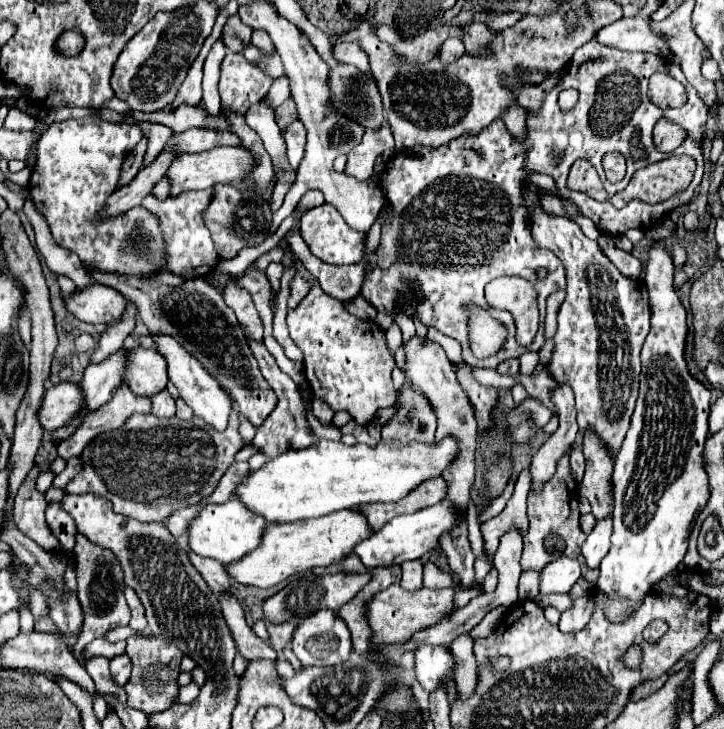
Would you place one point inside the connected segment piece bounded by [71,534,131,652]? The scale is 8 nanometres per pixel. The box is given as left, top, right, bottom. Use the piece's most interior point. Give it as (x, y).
(100, 586)

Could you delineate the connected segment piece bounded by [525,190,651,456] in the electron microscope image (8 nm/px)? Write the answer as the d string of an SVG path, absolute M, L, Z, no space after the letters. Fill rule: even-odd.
M531 190L525 192L525 200L529 202L529 212L531 212L531 232L541 248L549 248L565 266L565 276L567 276L567 298L561 304L559 310L559 328L557 334L553 336L555 340L555 352L549 362L549 372L559 384L569 384L575 392L575 402L577 402L577 422L581 430L587 430L589 426L601 436L601 440L609 446L611 454L621 448L627 428L629 428L629 418L635 408L635 400L639 394L639 374L641 374L641 360L639 352L645 342L645 336L649 334L649 298L647 298L647 288L643 282L631 280L623 276L613 262L601 252L597 242L589 240L581 228L567 220L567 218L555 218L547 216L537 202L537 194Z

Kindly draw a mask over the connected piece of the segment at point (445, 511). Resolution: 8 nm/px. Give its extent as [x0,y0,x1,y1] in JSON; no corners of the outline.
[355,502,461,568]

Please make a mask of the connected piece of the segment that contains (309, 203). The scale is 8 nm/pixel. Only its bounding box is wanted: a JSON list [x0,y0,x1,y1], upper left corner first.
[297,190,324,210]

